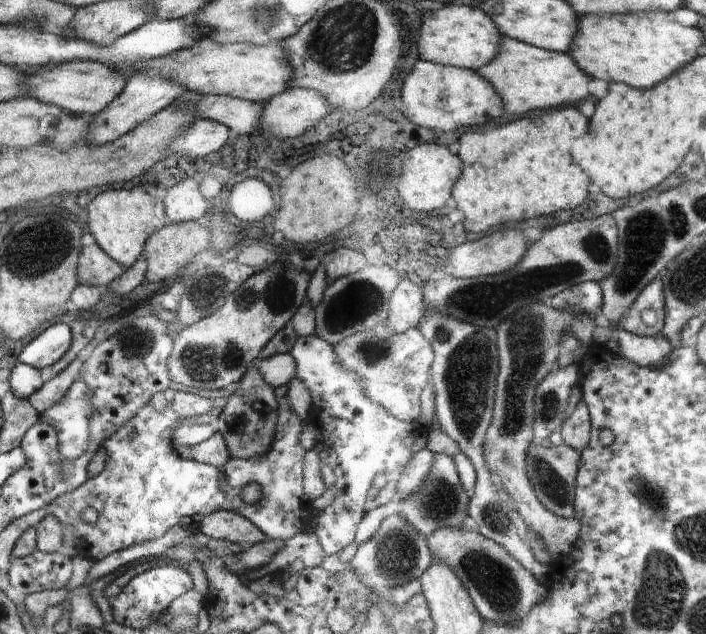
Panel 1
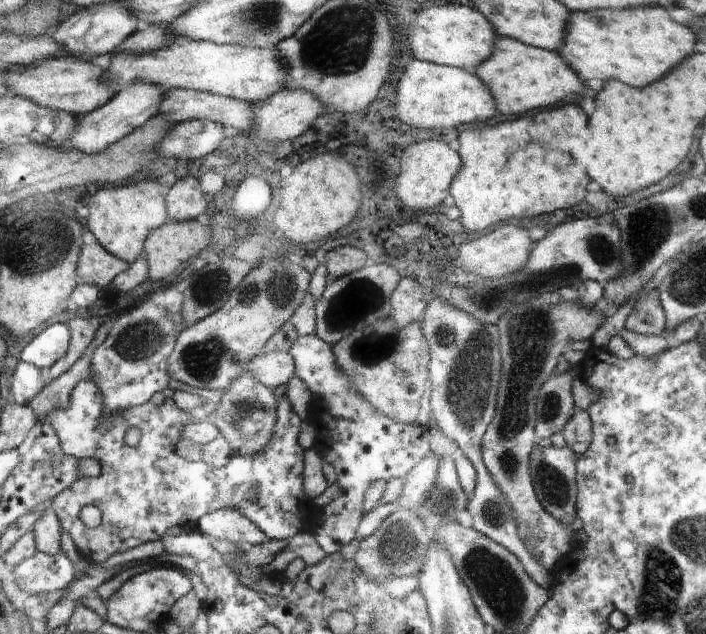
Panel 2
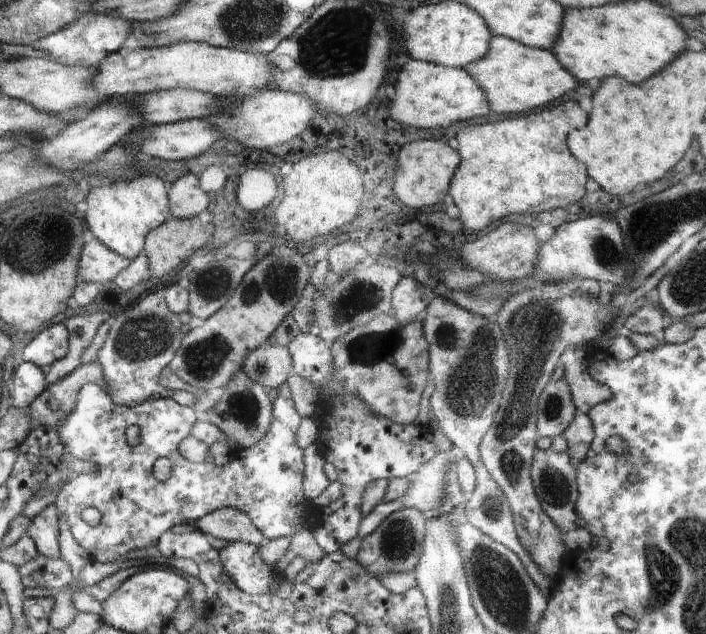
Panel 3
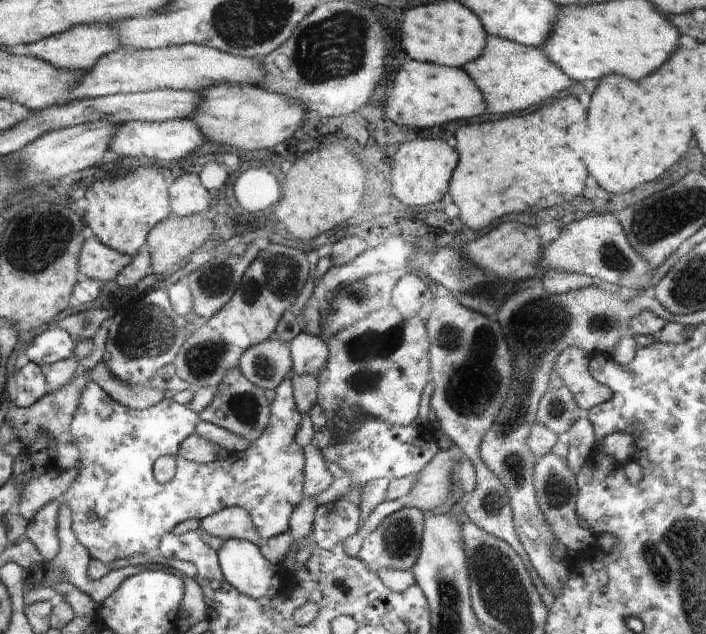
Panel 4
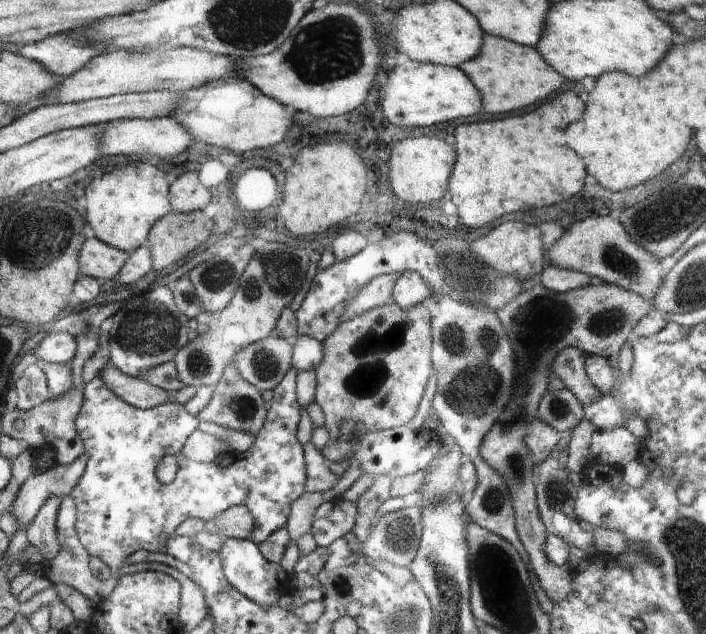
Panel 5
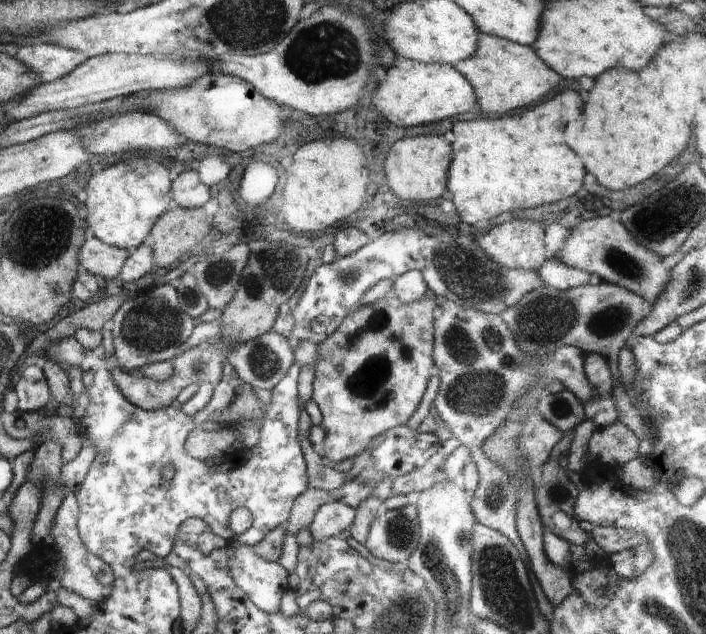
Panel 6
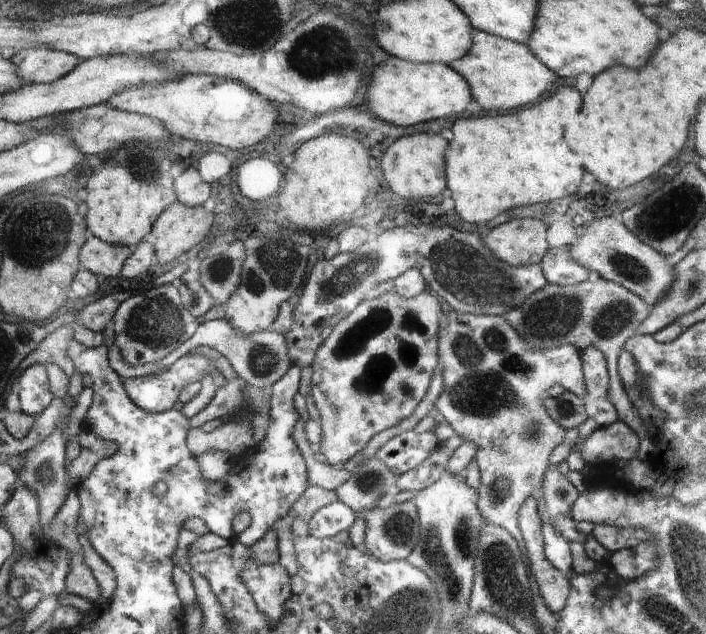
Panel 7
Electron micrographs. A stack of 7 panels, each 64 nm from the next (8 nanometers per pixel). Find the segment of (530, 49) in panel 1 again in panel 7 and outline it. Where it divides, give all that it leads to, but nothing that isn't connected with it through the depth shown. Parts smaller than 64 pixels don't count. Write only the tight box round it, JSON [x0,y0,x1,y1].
[450,28,556,112]

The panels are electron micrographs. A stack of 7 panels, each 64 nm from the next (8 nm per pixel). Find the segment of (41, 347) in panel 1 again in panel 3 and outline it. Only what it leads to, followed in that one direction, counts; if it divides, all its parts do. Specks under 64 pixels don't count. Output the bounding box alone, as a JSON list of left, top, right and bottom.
[14,324,70,409]

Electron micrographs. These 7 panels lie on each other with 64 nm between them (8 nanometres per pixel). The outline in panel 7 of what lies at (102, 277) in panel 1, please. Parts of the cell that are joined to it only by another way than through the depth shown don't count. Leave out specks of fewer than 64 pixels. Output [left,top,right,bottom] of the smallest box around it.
[82,235,132,278]

